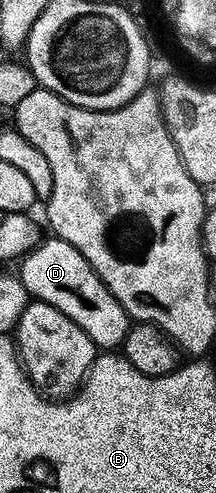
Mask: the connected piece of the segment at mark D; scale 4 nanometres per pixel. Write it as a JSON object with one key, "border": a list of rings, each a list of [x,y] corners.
{"border":[[[56,238],[42,239],[33,251],[20,257],[19,275],[21,285],[28,290],[34,301],[50,304],[59,309],[75,326],[82,328],[94,344],[101,350],[117,350],[124,345],[131,327],[131,321],[123,306],[111,294],[111,290],[99,279],[97,272],[65,240]]]}

